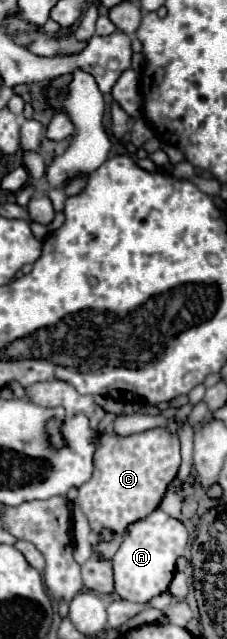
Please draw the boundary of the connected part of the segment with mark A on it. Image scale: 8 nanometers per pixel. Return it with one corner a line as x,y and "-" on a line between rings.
160,508
132,522
118,552
110,560
114,572
114,592
130,602
150,602
154,596
166,592
176,572
176,560
186,552
186,546
188,530
184,520
164,514

